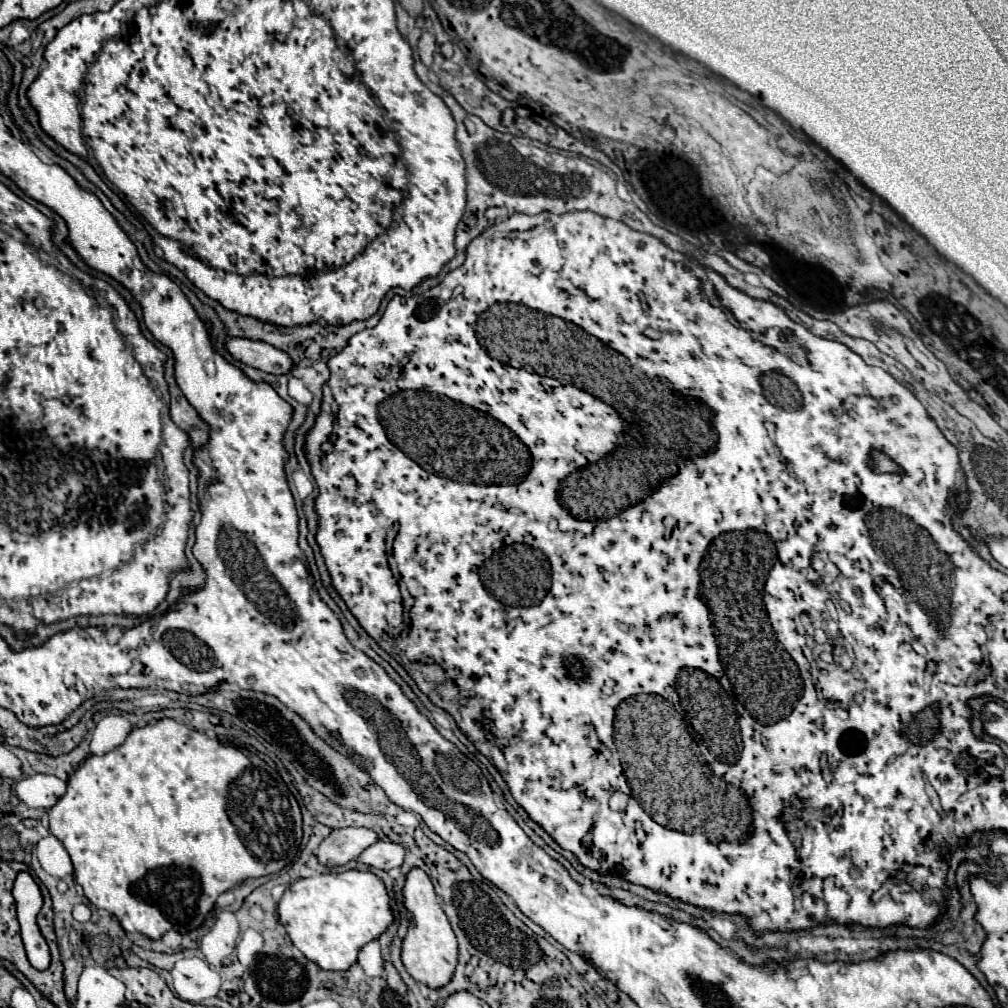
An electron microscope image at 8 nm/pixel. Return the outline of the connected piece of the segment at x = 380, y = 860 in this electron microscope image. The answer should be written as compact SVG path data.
M379 840L361 852L357 856L357 862L371 868L379 868L379 870L391 870L403 864L403 856L405 856L405 848L401 844Z

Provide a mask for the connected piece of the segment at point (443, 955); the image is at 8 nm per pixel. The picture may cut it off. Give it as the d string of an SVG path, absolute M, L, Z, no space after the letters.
M417 866L411 868L405 876L401 894L403 894L403 904L407 908L405 916L409 920L407 934L401 944L401 962L417 982L423 982L431 988L443 986L451 980L451 974L457 964L457 940L445 912L439 908L435 900L435 890L429 876Z

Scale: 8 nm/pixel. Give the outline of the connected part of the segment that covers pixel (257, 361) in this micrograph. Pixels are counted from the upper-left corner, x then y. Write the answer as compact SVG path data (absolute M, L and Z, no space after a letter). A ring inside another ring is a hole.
M227 338L225 348L235 360L247 366L253 366L257 370L263 370L263 372L287 374L293 366L291 358L285 352L265 342L253 342L249 338Z

